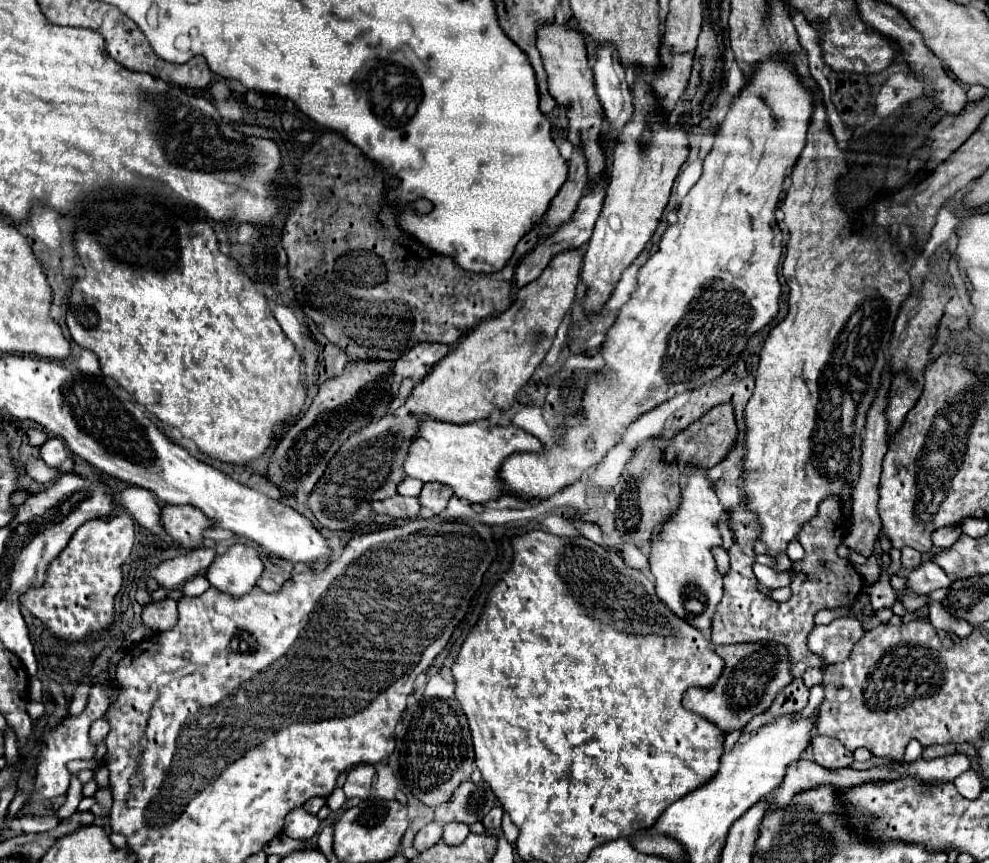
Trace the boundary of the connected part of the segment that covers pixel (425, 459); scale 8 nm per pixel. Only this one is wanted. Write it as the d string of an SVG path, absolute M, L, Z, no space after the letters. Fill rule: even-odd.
M422 417L418 435L412 439L408 457L404 461L404 475L428 481L440 481L454 489L456 497L468 499L470 503L484 503L496 499L502 493L502 483L498 479L498 467L510 453L518 451L542 451L544 445L520 427L496 425L488 419L472 421L466 425L452 425L446 421L436 421L432 417Z

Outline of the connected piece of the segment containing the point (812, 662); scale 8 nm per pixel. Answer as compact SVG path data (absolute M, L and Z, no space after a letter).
M740 499L738 507L728 511L728 527L734 531L734 545L728 549L730 571L724 575L724 597L718 603L712 617L712 637L714 645L732 645L732 643L758 643L758 641L776 641L788 647L790 673L792 677L802 677L808 667L820 667L818 659L806 647L806 637L814 627L814 613L820 609L838 609L848 607L864 587L862 577L850 565L848 559L836 555L836 547L842 543L842 501L826 499L818 505L818 515L802 527L798 541L804 547L804 557L792 563L792 597L784 603L772 601L758 589L758 579L752 571L754 567L754 541L758 541L758 519L746 511L746 499Z

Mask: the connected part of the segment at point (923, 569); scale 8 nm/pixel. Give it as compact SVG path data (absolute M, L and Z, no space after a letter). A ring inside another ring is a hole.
M932 561L922 563L906 577L906 589L918 594L925 595L941 588L949 588L948 575Z

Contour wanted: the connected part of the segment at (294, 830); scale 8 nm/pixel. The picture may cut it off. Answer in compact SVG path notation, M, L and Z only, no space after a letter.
M298 807L286 817L284 835L292 839L310 839L320 829L320 819L316 815L310 815L306 809Z

